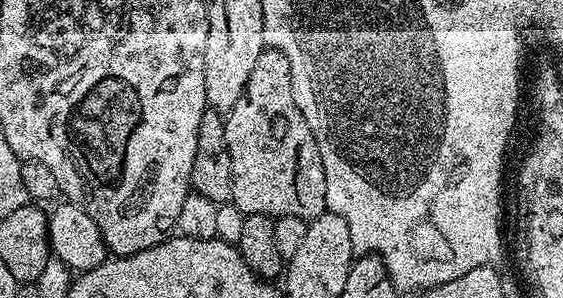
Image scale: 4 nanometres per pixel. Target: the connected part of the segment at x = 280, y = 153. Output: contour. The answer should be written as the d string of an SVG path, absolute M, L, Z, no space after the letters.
M270 47L264 48L263 54L253 63L253 75L249 75L249 83L237 99L237 103L226 114L225 143L229 147L229 159L233 163L233 191L231 201L244 215L269 215L284 217L297 215L308 223L314 217L328 212L325 199L325 167L321 163L321 151L317 147L317 139L305 123L305 115L301 115L301 107L297 107L297 99L293 99L293 83L289 59L281 51Z

